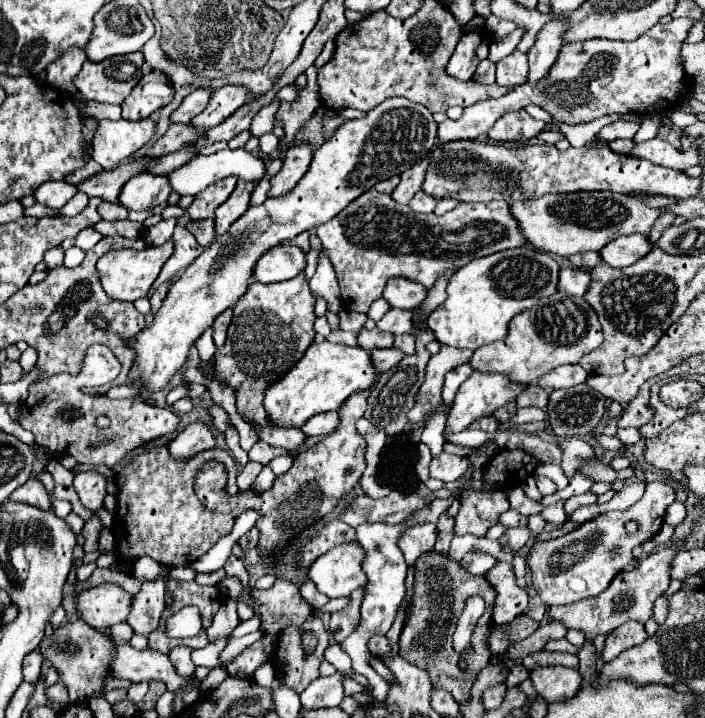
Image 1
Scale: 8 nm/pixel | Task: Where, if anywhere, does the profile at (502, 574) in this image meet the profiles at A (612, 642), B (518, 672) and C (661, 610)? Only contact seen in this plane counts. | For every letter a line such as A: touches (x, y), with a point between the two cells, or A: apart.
A: apart
B: apart
C: apart

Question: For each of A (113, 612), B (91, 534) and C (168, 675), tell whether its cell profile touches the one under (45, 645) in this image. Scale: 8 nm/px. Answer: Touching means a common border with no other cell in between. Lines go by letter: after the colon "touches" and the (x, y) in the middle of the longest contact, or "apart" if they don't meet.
A: touches (90, 624)
B: apart
C: touches (113, 659)

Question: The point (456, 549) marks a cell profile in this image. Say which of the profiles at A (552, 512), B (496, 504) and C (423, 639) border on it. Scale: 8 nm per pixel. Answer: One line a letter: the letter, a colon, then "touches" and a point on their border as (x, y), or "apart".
A: apart
B: touches (470, 534)
C: touches (453, 558)

